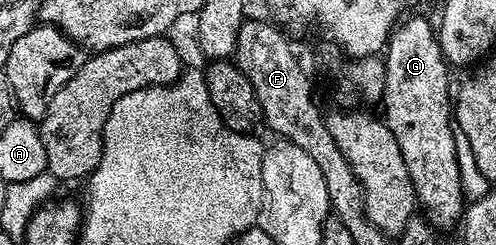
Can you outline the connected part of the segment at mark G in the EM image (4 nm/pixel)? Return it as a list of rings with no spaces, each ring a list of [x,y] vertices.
[[[411,16],[388,38],[383,57],[383,115],[398,142],[398,150],[402,150],[402,158],[406,162],[406,170],[410,170],[410,182],[423,215],[437,229],[455,229],[464,215],[466,199],[459,178],[458,154],[455,153],[457,129],[454,127],[454,104],[450,94],[448,98],[450,65],[440,49],[433,21],[431,24],[420,16]]]

